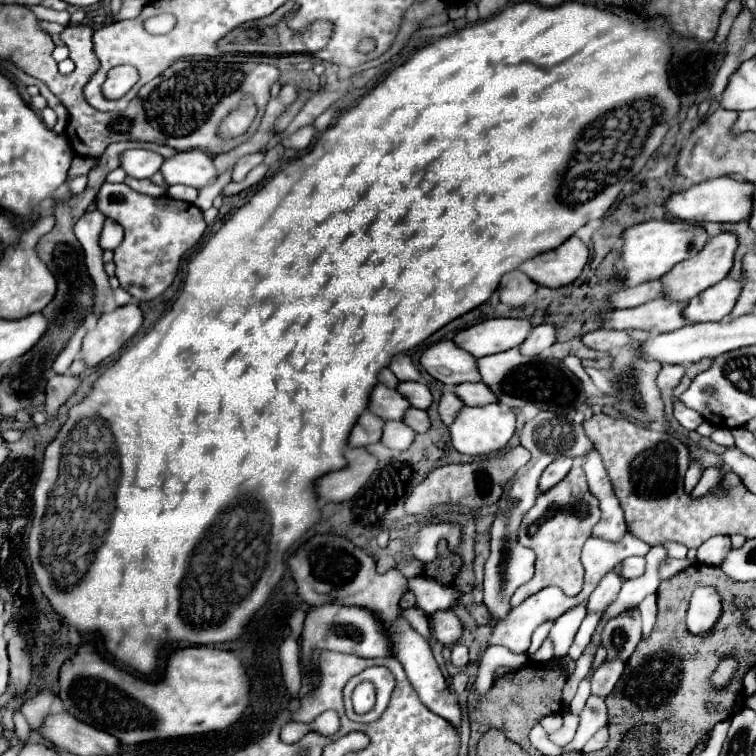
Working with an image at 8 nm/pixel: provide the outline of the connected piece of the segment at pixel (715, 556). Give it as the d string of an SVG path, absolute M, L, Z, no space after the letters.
M717 535L710 537L698 547L698 563L702 565L720 565L724 559L724 553L728 553L732 548L729 536Z

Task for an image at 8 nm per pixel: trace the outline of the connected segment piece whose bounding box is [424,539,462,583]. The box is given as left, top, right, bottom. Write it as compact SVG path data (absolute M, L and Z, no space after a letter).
M442 539L438 543L438 557L436 557L436 561L432 561L424 567L424 575L432 577L440 583L452 583L454 575L460 571L460 567L462 567L460 555L450 553L446 547L446 541Z

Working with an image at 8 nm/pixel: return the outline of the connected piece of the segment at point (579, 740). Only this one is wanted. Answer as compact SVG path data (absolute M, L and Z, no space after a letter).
M590 695L586 701L586 707L580 713L580 722L570 745L566 745L564 752L582 751L586 742L608 721L607 707L604 705L604 699L598 695Z

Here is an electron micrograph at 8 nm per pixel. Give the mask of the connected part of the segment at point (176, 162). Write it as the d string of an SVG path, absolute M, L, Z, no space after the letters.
M180 151L164 159L160 173L168 185L192 185L196 189L204 187L216 177L212 157L202 151Z

